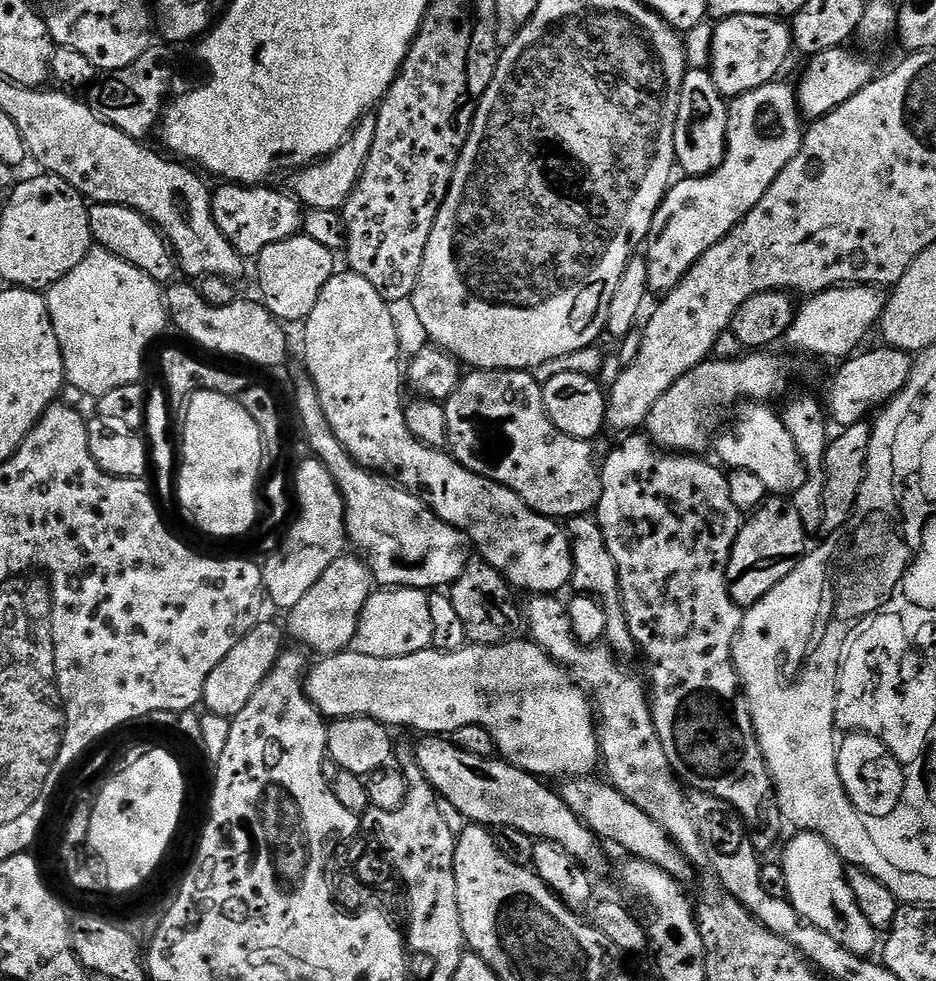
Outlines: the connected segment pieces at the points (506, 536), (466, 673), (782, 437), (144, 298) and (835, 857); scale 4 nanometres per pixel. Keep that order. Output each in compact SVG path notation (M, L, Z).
M351 270L337 271L335 276L330 278L330 282L326 282L326 286L322 286L322 294L318 294L318 302L314 302L314 310L310 310L308 319L303 321L304 328L304 364L308 367L306 376L312 380L313 386L317 388L318 398L321 399L322 409L326 414L326 419L330 422L330 428L338 438L341 446L352 456L352 458L361 467L368 469L373 473L383 474L391 478L400 487L408 489L409 492L415 493L428 505L432 511L438 514L438 518L442 518L450 526L454 526L460 532L468 537L469 541L478 551L479 559L485 560L490 566L494 566L494 570L498 570L504 575L505 580L512 585L513 589L520 588L527 594L535 594L538 596L550 596L560 594L560 591L566 589L572 583L572 542L563 523L557 522L553 517L538 514L526 501L518 494L514 494L514 490L510 490L506 486L502 486L493 480L487 480L485 476L479 476L471 472L466 466L462 466L447 451L438 448L427 448L424 444L418 442L418 438L414 438L414 434L410 434L410 430L406 430L406 418L404 417L405 397L400 397L400 384L402 388L402 360L400 364L400 332L396 329L396 320L392 317L389 301L382 298L382 294L378 294L378 290L374 290L374 286L370 286L370 282L366 282L366 278L362 278L358 273Z
M509 638L503 644L474 644L469 643L463 648L441 650L427 648L414 654L406 654L402 658L370 658L370 654L358 654L351 650L333 652L325 655L316 665L307 669L304 678L304 692L310 698L310 702L326 718L341 720L344 716L365 716L371 720L377 720L379 724L386 724L393 729L413 728L419 734L451 734L457 732L462 726L482 726L490 734L490 738L496 744L496 751L507 763L521 768L531 776L537 778L549 778L548 776L562 776L561 778L573 778L578 776L591 776L597 771L600 759L600 743L596 737L596 718L594 705L589 693L585 692L579 684L575 683L563 664L557 664L551 654L542 650L539 644L531 639L516 640Z
M748 402L736 414L736 421L725 432L723 429L715 437L715 459L725 469L749 471L750 474L754 474L767 491L777 497L784 498L798 491L805 477L804 464L800 460L798 448L794 446L794 438L790 438L790 430L786 430L779 411L764 402Z
M96 246L66 278L47 289L48 313L64 359L69 385L91 398L141 379L144 351L170 320L161 285L130 262Z
M817 832L795 833L796 837L784 848L784 873L786 874L786 886L788 887L788 901L818 930L826 930L830 938L842 942L848 950L859 956L871 957L872 951L877 951L878 930L866 922L862 910L858 910L858 902L854 902L854 890L850 890L846 875L845 861Z

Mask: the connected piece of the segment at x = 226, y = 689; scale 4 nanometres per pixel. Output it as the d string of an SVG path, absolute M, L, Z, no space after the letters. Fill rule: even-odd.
M267 622L256 624L254 630L250 630L250 634L246 634L246 638L242 638L242 642L238 642L238 646L234 646L234 650L230 650L222 662L218 662L218 666L214 666L210 678L206 678L203 707L208 707L205 709L213 716L231 718L242 714L242 709L246 702L250 702L254 690L262 686L262 682L274 670L281 652L285 651L284 640L286 641L286 632L281 625L279 628L278 625Z

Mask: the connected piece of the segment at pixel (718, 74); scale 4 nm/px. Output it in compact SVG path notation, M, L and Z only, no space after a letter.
M754 14L731 16L719 21L712 30L712 49L708 59L712 81L721 96L725 98L741 96L758 86L773 83L779 77L776 75L783 70L788 55L793 55L793 52L792 30L783 19L775 16L755 16Z

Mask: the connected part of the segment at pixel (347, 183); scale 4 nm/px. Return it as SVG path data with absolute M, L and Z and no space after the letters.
M369 114L363 116L356 127L352 129L351 136L344 141L343 146L334 150L322 160L309 164L291 173L291 195L300 201L305 209L317 208L318 210L340 210L350 198L354 186L364 169L366 158L370 154L370 146L374 146L374 130L376 129L376 117Z

